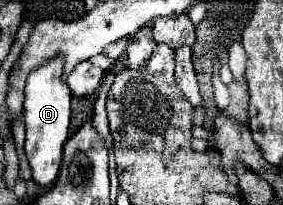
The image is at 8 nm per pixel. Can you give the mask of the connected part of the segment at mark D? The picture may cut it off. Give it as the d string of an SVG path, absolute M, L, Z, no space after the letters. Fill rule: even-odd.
M62 55L52 57L52 61L46 61L28 73L26 99L24 99L26 155L32 167L32 179L40 187L50 187L54 183L54 177L58 177L62 165L62 147L68 139L68 127L70 127L70 101L72 93L64 81Z

